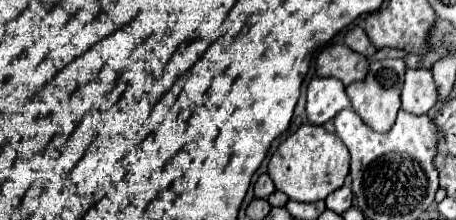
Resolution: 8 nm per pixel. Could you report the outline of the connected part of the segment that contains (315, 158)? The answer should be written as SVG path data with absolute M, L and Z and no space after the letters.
M304 124L292 136L288 136L272 154L268 162L268 174L274 180L276 190L288 194L298 202L324 200L330 192L338 190L348 176L350 154L342 140L328 132L324 126Z

